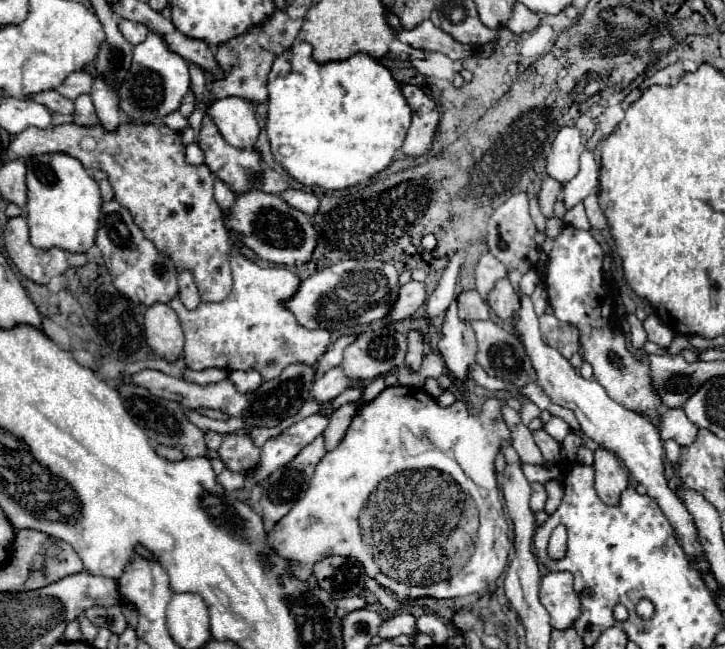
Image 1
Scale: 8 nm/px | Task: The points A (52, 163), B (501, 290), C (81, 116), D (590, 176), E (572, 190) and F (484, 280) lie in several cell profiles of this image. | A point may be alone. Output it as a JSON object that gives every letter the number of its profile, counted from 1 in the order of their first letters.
{"A":1,"B":2,"C":3,"D":4,"E":4,"F":5}

